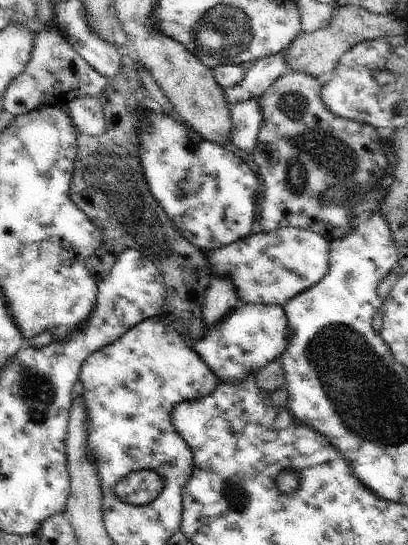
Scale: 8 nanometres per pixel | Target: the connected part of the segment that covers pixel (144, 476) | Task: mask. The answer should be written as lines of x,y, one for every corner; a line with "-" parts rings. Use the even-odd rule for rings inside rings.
151,470
132,471
114,488
118,500
133,505
150,504
165,487
165,480

